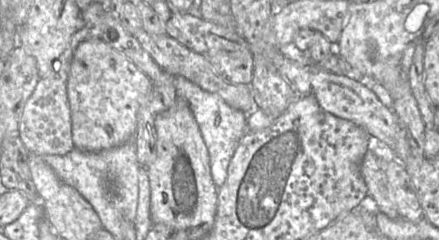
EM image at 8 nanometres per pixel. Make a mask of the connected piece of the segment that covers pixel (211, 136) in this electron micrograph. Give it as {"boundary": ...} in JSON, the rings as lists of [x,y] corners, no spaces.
{"boundary":[[[182,76],[174,77],[177,98],[184,99],[193,113],[210,158],[211,176],[220,188],[226,180],[230,160],[241,138],[247,132],[247,114],[230,107],[218,94],[203,90]]]}

